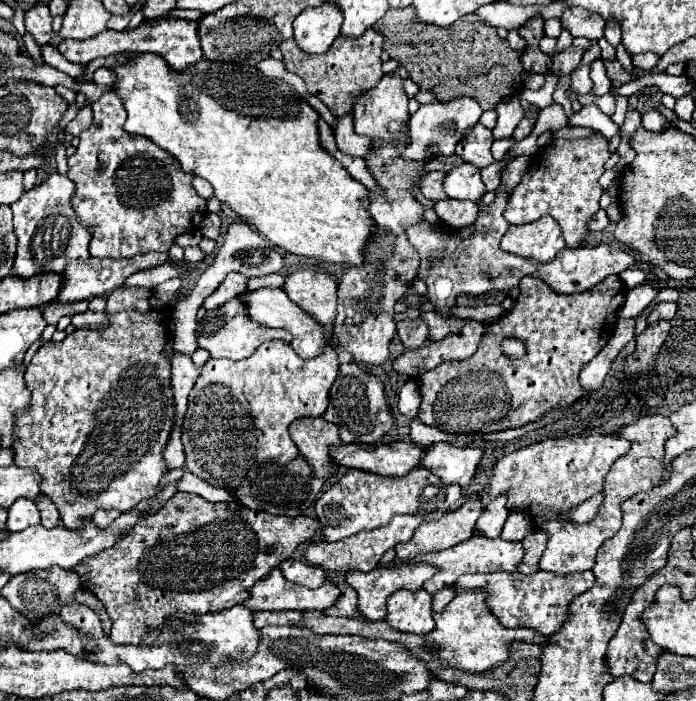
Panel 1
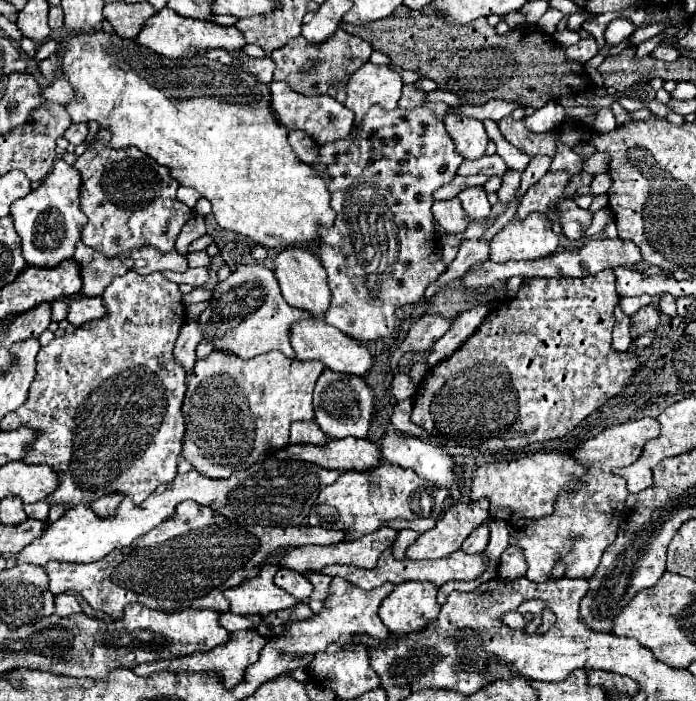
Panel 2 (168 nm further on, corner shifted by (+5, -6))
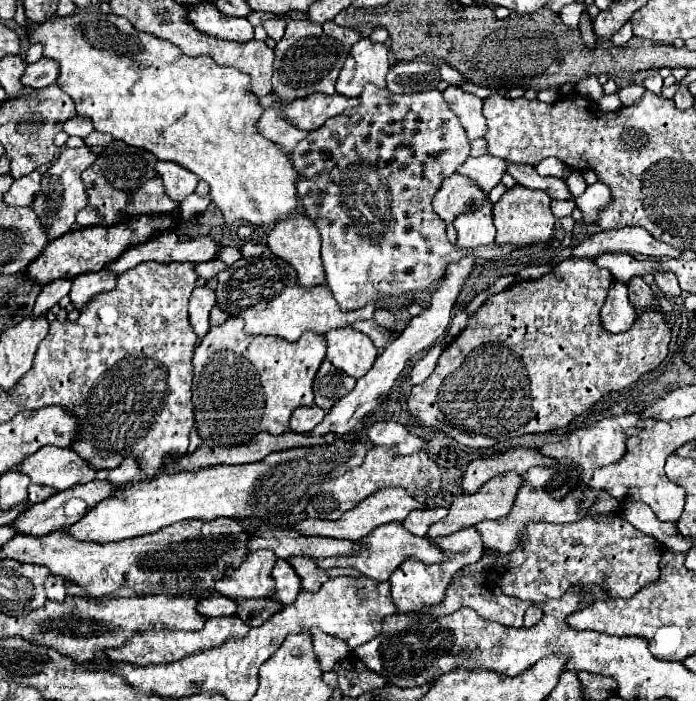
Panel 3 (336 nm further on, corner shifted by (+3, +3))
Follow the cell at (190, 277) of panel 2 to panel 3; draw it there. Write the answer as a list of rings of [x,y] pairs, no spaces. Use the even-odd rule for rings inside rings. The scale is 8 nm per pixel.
[[[212,260],[212,262],[200,262],[200,264],[196,264],[196,272],[198,272],[198,276],[204,278],[204,280],[214,278],[218,272],[222,272],[222,270],[226,270],[226,268],[228,268],[228,266],[226,266],[222,260]]]

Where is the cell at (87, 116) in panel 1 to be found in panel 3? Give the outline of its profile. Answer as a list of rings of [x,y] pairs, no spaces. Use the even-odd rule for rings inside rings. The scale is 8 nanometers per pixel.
[[[74,116],[72,120],[68,120],[64,124],[64,132],[70,134],[70,136],[80,136],[80,138],[86,138],[90,132],[92,132],[92,120],[86,118],[86,116]]]

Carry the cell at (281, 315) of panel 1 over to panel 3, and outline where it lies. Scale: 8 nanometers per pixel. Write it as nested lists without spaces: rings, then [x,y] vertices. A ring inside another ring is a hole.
[[[338,328],[326,334],[328,352],[326,358],[346,372],[352,378],[362,378],[376,362],[378,350],[372,346],[372,340],[358,330],[352,328]]]

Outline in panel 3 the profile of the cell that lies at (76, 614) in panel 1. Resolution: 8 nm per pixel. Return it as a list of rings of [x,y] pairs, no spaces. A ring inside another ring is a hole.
[[[50,574],[46,578],[46,594],[48,594],[48,600],[54,600],[54,602],[62,602],[66,598],[66,586],[64,586],[64,578],[62,576],[54,576]]]

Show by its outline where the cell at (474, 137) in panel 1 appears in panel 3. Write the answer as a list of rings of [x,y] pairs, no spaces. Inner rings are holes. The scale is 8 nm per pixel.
[[[448,86],[442,92],[450,110],[458,116],[470,140],[484,136],[484,116],[482,116],[482,98],[464,92],[460,86]]]

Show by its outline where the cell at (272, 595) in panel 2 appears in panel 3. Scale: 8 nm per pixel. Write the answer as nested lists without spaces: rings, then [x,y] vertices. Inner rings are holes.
[[[254,550],[248,552],[244,562],[238,568],[230,568],[224,578],[216,580],[216,590],[228,598],[268,598],[272,596],[272,566],[276,562],[276,556],[272,550]]]

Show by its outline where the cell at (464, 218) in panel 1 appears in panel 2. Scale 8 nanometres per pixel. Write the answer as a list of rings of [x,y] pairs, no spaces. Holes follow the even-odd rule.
[[[450,199],[450,201],[436,201],[432,205],[432,215],[438,221],[438,225],[450,233],[450,235],[458,235],[464,233],[468,227],[468,213],[462,209],[462,205],[458,203],[458,199]]]

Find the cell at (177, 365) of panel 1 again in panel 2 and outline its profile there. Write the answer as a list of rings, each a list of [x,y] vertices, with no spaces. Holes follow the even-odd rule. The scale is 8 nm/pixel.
[[[190,319],[190,321],[182,327],[182,331],[180,331],[178,339],[176,339],[176,347],[174,347],[174,361],[176,361],[186,373],[190,373],[192,367],[194,367],[194,363],[196,363],[194,349],[196,349],[196,345],[198,345],[200,341],[202,341],[202,335],[200,335],[200,331],[198,331],[198,327],[196,327],[196,319]]]

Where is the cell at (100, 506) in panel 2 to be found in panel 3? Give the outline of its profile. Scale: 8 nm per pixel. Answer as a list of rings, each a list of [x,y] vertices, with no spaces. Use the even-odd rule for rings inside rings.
[[[128,456],[128,458],[124,458],[124,462],[120,464],[120,466],[116,466],[114,470],[110,470],[110,474],[108,474],[108,480],[112,482],[112,484],[118,484],[118,486],[124,486],[124,484],[128,484],[128,482],[132,482],[132,480],[136,480],[136,474],[140,474],[140,468],[138,468],[138,460],[132,456]]]

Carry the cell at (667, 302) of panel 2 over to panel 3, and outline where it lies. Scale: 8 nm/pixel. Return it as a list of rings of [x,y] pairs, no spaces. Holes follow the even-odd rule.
[[[656,272],[654,274],[654,282],[658,284],[658,288],[666,294],[666,296],[674,296],[678,298],[680,296],[680,286],[678,286],[678,280],[674,276],[674,272]]]

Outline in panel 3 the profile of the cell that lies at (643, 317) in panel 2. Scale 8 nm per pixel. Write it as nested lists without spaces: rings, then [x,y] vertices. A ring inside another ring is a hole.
[[[632,278],[632,280],[628,280],[626,286],[628,286],[630,302],[632,302],[632,306],[636,308],[638,314],[640,314],[646,306],[652,306],[652,304],[654,304],[652,288],[650,288],[642,278]]]

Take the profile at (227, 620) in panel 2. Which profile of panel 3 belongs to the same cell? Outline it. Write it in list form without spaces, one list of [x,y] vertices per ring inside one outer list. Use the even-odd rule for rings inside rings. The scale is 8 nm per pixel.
[[[200,598],[196,604],[198,614],[202,614],[204,618],[214,618],[214,616],[234,616],[236,610],[236,602],[230,598]]]

